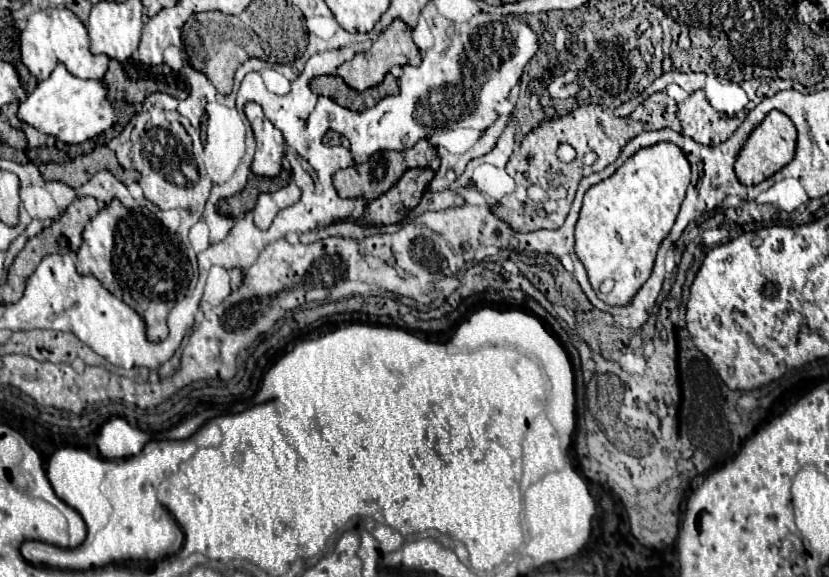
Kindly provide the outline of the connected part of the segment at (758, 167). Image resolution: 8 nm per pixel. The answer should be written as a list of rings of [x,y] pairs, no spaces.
[[[771,110],[765,116],[765,120],[753,128],[753,132],[747,136],[747,140],[743,142],[743,146],[737,154],[735,174],[737,174],[739,182],[745,186],[753,186],[753,184],[759,184],[759,182],[767,180],[769,176],[773,176],[779,168],[783,168],[791,162],[791,156],[795,156],[795,142],[797,142],[797,130],[791,124],[791,120],[783,112]]]

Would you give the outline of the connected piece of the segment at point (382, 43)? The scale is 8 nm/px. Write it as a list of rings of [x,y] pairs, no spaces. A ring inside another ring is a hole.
[[[393,20],[389,24],[389,28],[385,28],[379,38],[373,42],[373,46],[367,50],[367,52],[361,52],[361,54],[355,54],[353,60],[347,60],[343,62],[339,68],[337,68],[337,74],[347,82],[347,86],[363,92],[371,86],[377,86],[383,82],[385,74],[393,68],[393,66],[405,66],[405,64],[411,64],[411,66],[419,66],[421,64],[421,52],[419,48],[415,46],[413,38],[411,38],[411,28],[403,22],[403,20]]]

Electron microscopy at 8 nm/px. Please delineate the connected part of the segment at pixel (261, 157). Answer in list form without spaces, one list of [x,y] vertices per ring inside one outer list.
[[[255,102],[245,104],[245,116],[255,132],[255,158],[251,170],[259,176],[277,176],[285,150],[283,134],[265,118],[263,108]]]

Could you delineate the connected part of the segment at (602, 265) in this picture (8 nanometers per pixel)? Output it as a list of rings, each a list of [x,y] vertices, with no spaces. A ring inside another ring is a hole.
[[[657,142],[637,150],[613,176],[585,192],[575,230],[575,252],[603,302],[627,304],[651,276],[659,244],[679,214],[689,180],[691,166],[683,150],[673,142]]]

